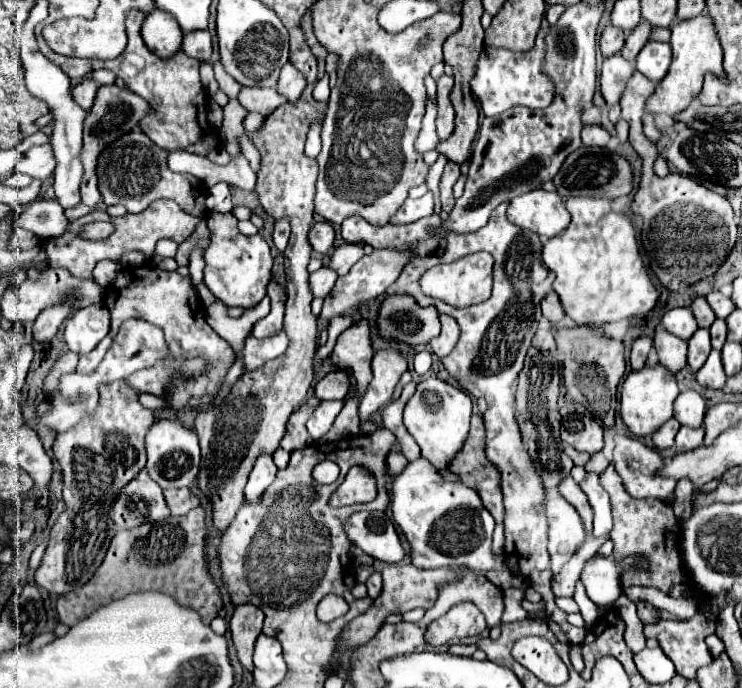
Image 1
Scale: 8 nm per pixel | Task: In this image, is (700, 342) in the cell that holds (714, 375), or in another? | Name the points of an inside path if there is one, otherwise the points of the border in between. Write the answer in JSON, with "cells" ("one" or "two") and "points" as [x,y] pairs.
{"cells":"two","points":[[695,374],[704,366],[713,349]]}

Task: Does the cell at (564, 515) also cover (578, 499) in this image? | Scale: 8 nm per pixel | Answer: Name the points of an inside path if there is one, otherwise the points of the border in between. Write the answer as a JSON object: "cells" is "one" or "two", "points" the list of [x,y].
{"cells":"two","points":[[557,493],[562,495],[569,502],[569,505],[576,509],[576,512],[578,512],[582,519],[587,535]]}

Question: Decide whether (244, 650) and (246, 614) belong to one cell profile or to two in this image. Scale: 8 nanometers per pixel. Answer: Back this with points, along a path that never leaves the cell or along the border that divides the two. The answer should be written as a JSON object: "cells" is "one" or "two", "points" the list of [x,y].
{"cells":"one","points":[[236,630]]}

